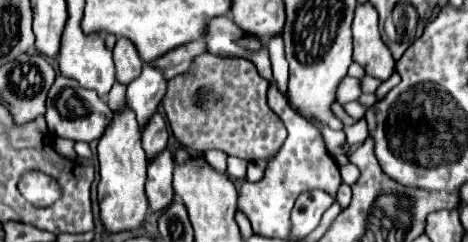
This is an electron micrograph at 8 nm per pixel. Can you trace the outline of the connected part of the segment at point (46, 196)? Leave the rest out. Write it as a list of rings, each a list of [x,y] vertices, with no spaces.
[[[26,173],[20,179],[18,189],[24,195],[24,199],[34,203],[36,207],[50,207],[50,203],[56,203],[60,195],[58,183],[54,183],[54,179],[42,173]]]

